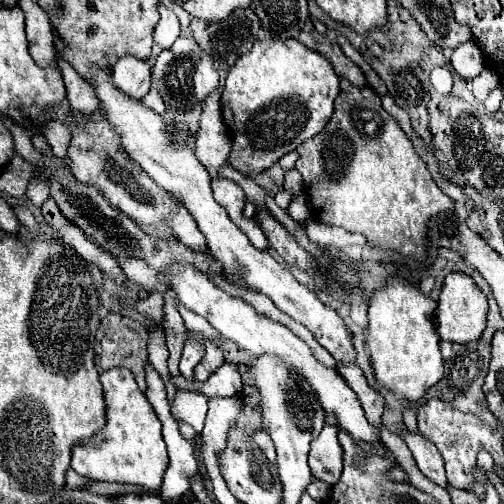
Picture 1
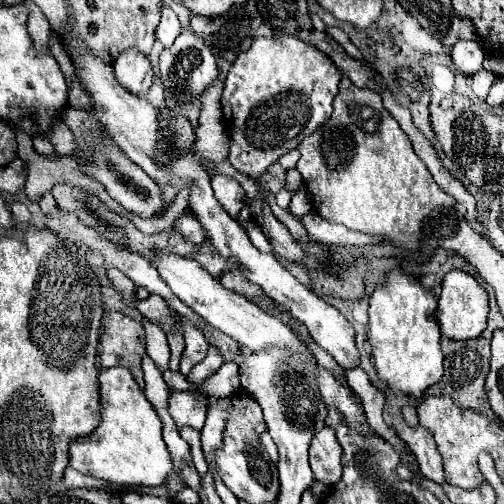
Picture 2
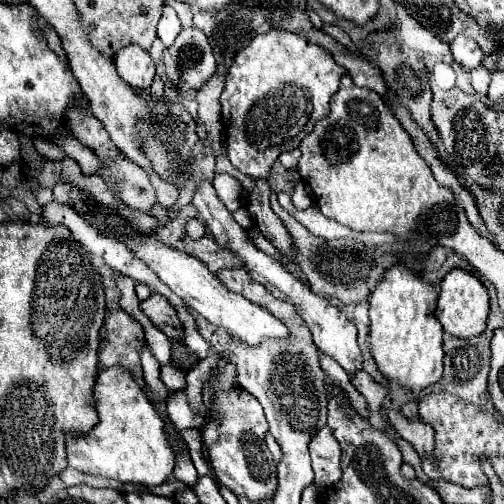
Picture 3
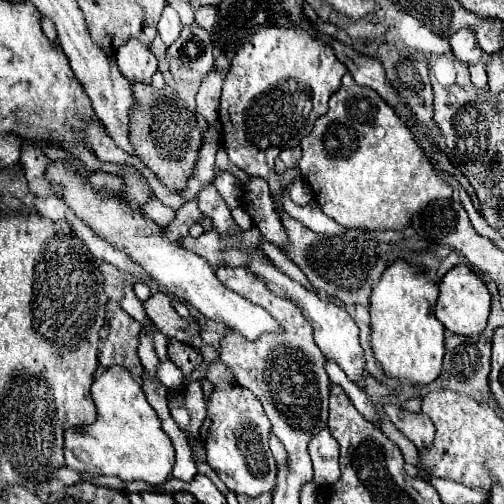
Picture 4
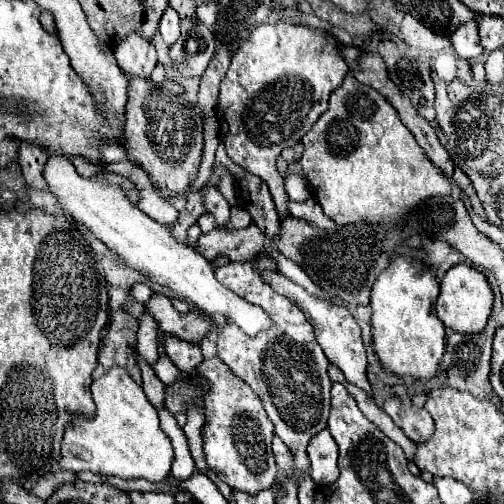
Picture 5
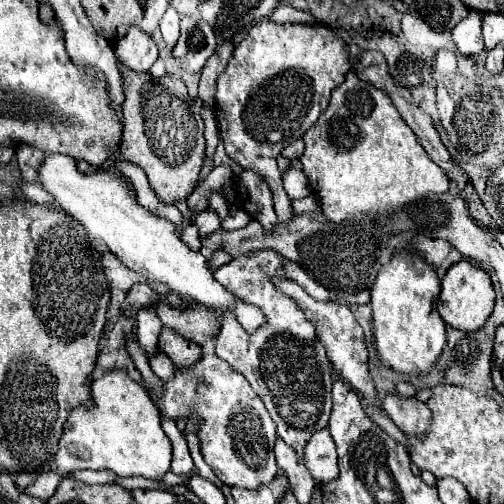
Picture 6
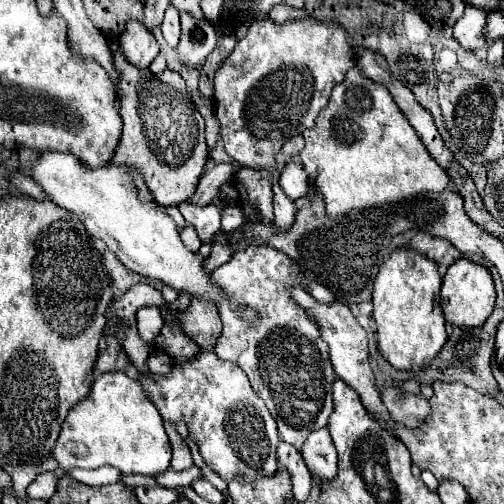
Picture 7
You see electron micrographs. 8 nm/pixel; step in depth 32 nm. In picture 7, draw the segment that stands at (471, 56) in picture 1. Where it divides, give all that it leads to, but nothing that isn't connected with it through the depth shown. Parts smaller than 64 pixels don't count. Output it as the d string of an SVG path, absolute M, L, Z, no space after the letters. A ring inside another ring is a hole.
M466 6L464 16L454 24L454 40L468 52L476 52L482 46L486 46L484 42L484 26L486 26L486 16L488 12L484 12L482 8L472 8Z

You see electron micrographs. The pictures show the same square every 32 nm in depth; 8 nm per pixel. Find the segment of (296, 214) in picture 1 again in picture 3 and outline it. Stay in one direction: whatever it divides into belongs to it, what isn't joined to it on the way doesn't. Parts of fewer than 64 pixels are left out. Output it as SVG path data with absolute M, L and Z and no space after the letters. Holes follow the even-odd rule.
M301 180L294 186L291 198L292 204L294 204L298 210L306 210L306 208L310 208L313 203L311 193Z

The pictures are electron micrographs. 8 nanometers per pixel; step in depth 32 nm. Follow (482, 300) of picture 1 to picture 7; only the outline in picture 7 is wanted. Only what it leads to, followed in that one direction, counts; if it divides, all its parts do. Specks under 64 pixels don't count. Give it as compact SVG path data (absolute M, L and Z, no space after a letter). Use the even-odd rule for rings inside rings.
M466 258L456 260L448 268L446 276L442 278L440 308L442 308L444 320L454 324L454 326L460 326L460 328L478 328L478 326L482 326L488 320L488 316L492 314L494 300L496 300L496 292L494 292L494 282L492 282L490 272L484 266L474 264Z

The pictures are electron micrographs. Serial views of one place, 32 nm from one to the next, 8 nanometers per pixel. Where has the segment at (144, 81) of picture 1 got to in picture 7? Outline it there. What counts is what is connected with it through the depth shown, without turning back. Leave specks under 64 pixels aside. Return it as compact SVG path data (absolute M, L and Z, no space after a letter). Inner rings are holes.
M128 24L124 36L120 36L120 52L134 68L148 70L158 56L158 42L148 30L140 28L140 24Z

